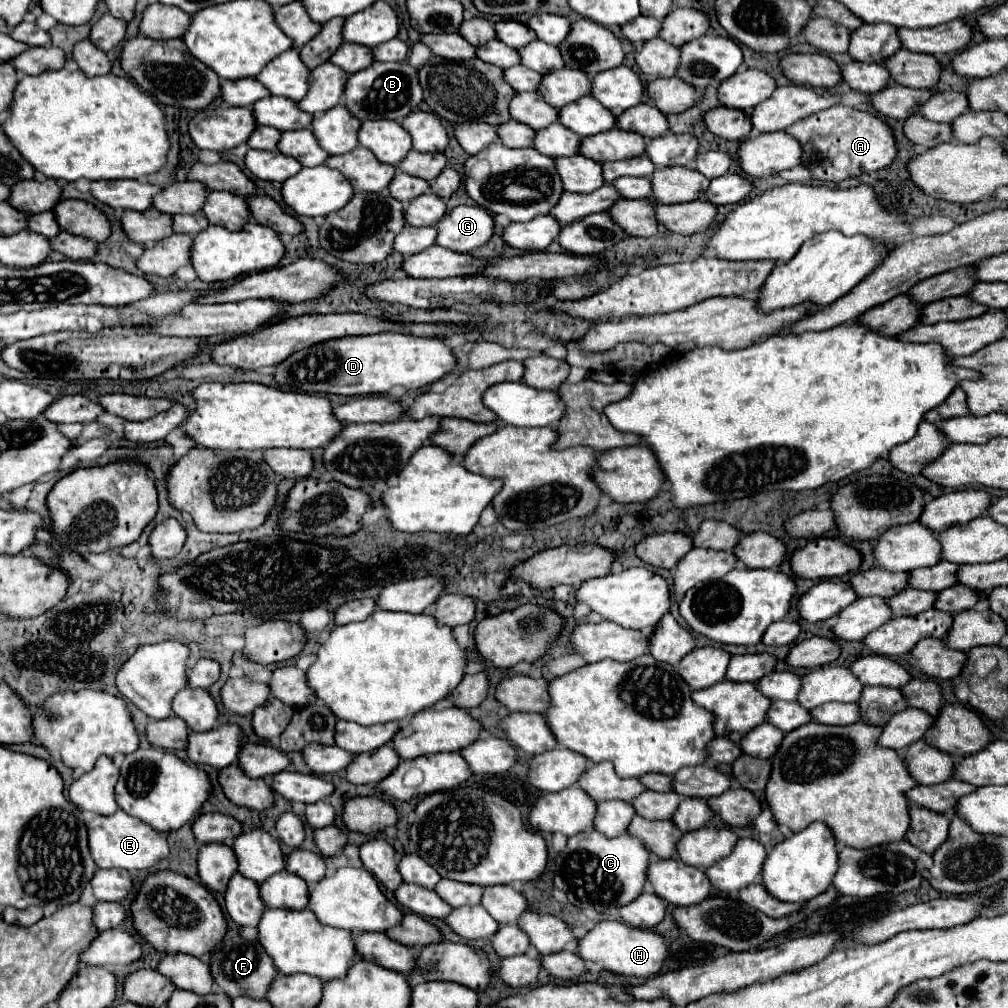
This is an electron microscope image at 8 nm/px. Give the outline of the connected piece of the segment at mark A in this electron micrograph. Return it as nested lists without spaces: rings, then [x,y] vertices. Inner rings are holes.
[[[834,104],[826,110],[820,110],[818,114],[802,118],[786,128],[786,132],[800,142],[802,166],[806,166],[812,178],[820,182],[842,182],[864,172],[886,168],[896,156],[890,128],[880,118],[844,104]]]

